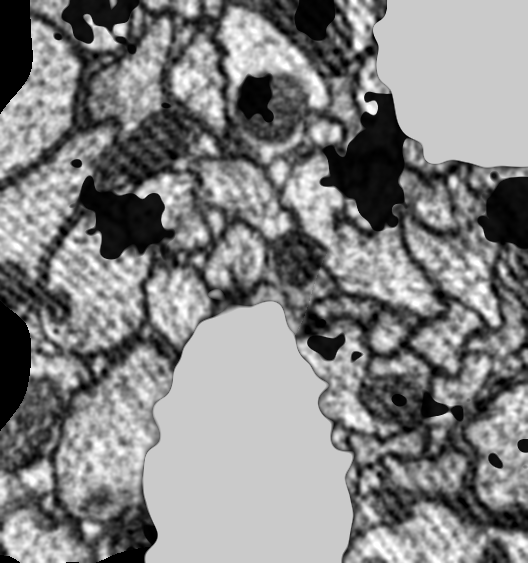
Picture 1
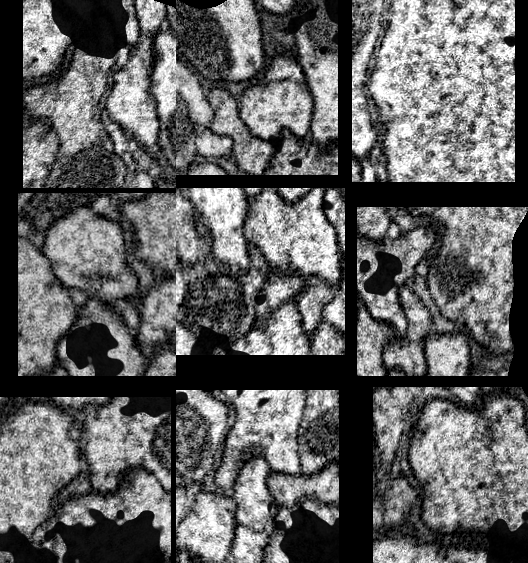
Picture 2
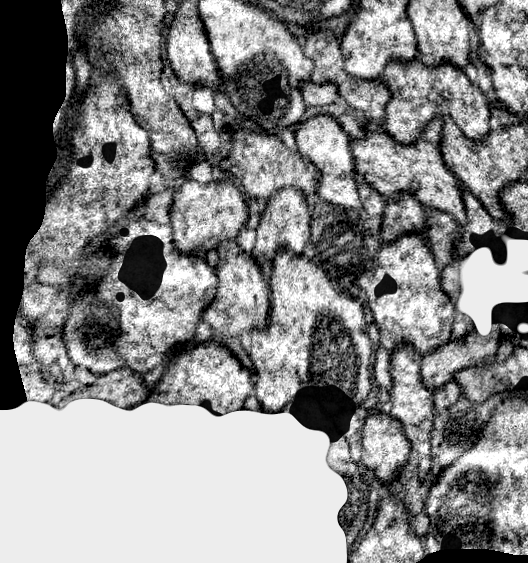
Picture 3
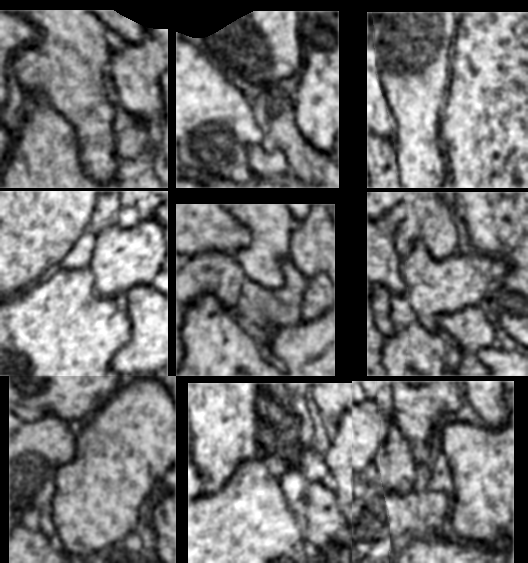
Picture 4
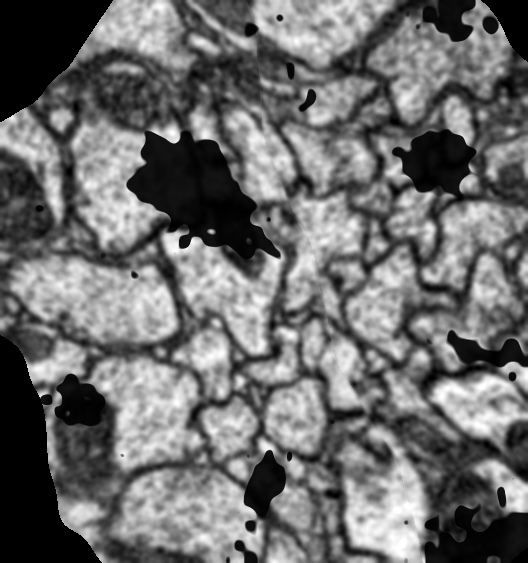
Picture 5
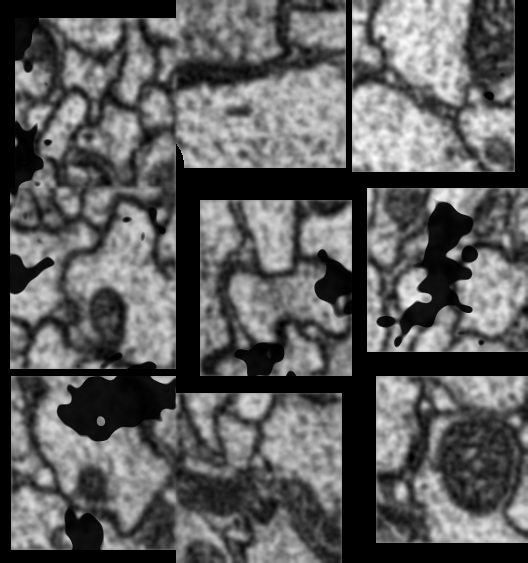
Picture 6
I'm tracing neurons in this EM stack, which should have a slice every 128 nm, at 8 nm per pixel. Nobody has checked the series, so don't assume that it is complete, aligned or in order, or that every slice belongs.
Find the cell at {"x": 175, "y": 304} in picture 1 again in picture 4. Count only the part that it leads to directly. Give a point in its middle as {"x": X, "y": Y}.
{"x": 158, "y": 334}

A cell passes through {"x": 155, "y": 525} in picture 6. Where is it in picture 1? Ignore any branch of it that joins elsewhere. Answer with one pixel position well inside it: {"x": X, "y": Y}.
{"x": 94, "y": 293}

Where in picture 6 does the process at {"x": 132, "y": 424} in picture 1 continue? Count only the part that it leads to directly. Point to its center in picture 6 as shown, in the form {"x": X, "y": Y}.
{"x": 421, "y": 156}

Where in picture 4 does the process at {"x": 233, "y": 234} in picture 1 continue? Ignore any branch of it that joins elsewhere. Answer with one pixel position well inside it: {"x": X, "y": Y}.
{"x": 214, "y": 271}

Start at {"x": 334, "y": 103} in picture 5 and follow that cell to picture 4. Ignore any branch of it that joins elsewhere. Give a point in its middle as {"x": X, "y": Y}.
{"x": 424, "y": 511}

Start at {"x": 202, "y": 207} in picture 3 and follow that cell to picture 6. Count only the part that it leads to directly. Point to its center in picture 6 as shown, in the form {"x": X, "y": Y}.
{"x": 29, "y": 517}

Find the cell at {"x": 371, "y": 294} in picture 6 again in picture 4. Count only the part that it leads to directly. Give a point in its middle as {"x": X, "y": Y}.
{"x": 319, "y": 246}

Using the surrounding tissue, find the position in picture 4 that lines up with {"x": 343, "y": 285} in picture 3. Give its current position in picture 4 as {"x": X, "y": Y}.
{"x": 265, "y": 362}

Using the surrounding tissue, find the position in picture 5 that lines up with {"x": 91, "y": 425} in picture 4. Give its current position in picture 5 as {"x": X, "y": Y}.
{"x": 101, "y": 333}

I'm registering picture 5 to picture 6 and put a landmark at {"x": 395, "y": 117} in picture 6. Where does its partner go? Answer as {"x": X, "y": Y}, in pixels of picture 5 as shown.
{"x": 144, "y": 333}

